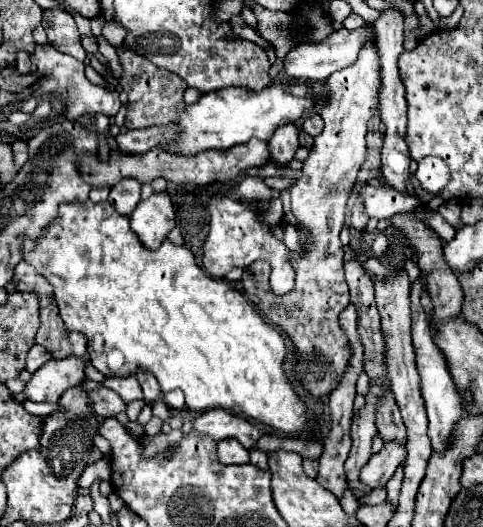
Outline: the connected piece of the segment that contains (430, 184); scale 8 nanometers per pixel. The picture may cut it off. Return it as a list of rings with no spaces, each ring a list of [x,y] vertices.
[[[426,157],[418,163],[416,179],[420,181],[420,187],[432,195],[438,195],[448,185],[448,169],[446,163],[438,157]]]

